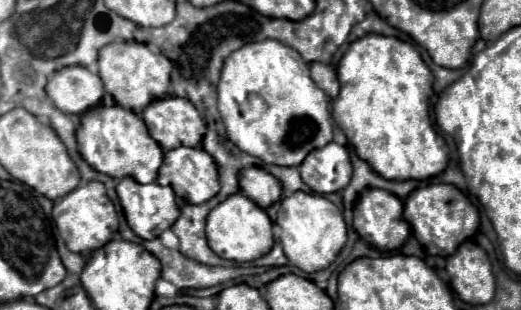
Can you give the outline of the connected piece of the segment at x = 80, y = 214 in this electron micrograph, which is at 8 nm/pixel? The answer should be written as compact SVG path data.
M90 181L70 191L66 197L56 199L52 217L68 249L74 253L92 253L98 247L106 245L112 239L112 235L118 231L118 215L116 215L114 203L108 199L106 189L100 181Z

